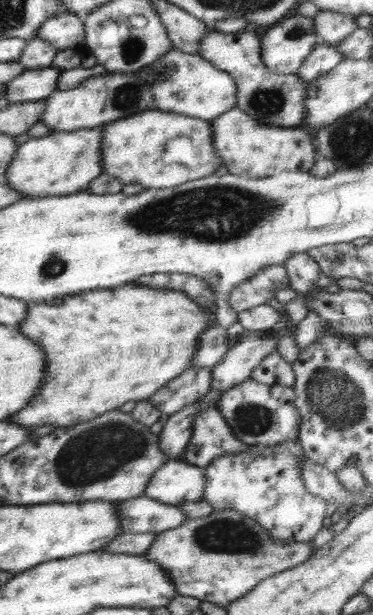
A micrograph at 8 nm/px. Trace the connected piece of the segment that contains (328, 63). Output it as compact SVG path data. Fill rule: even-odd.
M320 43L314 47L314 51L304 59L304 63L298 67L296 74L304 82L310 82L328 71L332 71L340 61L344 59L344 54L338 50L336 44Z

